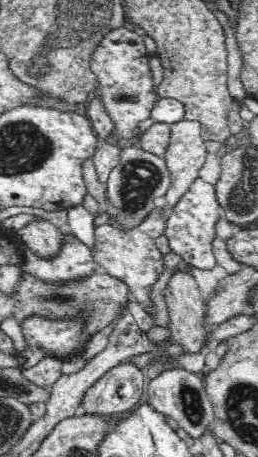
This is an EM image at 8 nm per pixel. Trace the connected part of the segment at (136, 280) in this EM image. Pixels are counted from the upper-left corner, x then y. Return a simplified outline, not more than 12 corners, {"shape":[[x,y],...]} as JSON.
{"shape":[[157,207],[144,224],[95,227],[94,264],[124,280],[136,301],[162,273]]}

